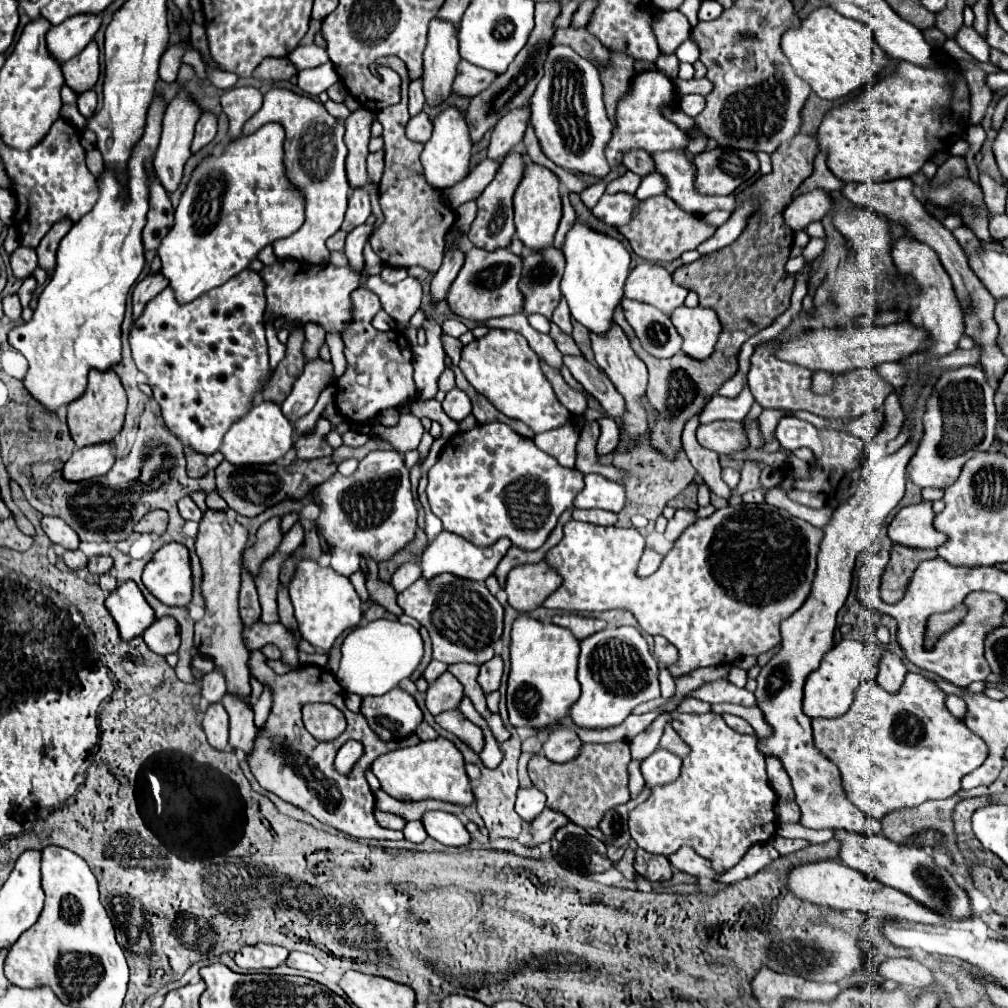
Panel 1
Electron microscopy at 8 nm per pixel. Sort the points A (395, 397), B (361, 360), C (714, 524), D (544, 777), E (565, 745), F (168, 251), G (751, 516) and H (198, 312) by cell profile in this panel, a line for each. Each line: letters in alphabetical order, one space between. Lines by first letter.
A B
C G
D
E
F
H

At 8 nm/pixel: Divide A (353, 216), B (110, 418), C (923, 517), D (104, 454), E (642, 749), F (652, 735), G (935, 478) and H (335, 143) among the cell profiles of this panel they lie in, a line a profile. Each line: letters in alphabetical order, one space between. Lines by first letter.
A
B
C
D
E F
G
H

